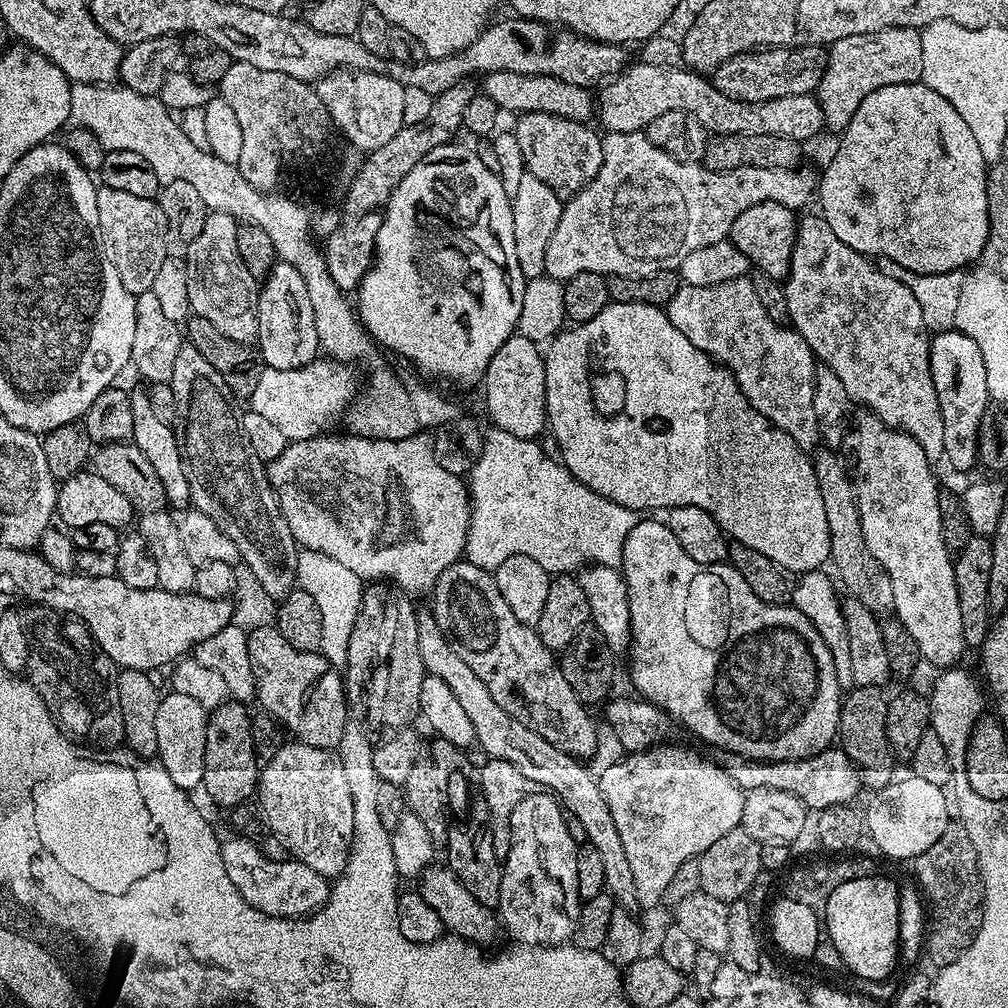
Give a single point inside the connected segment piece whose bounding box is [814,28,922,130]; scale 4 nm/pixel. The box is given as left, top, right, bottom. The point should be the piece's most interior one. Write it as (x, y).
(858, 65)

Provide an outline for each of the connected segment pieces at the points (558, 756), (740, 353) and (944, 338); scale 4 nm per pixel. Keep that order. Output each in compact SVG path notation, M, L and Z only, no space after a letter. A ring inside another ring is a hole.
M417 611L416 625L418 654L422 654L425 673L437 676L446 686L450 686L450 690L454 690L458 702L466 710L470 723L474 725L476 744L485 752L483 755L494 760L510 762L510 766L526 774L529 785L541 784L539 786L541 789L551 793L569 813L572 811L573 818L588 835L588 840L592 843L597 858L600 859L598 872L604 879L605 891L612 896L619 907L635 909L637 900L633 872L630 870L630 858L626 858L625 847L622 846L621 835L618 834L614 822L614 814L606 804L606 798L600 789L600 781L594 775L593 769L583 768L580 765L583 763L577 757L558 750L558 746L546 742L542 734L534 734L534 730L522 726L518 718L506 714L506 710L502 710L502 706L498 706L498 702L490 698L490 690L486 690L482 678L478 678L478 674L474 674L474 670L470 670L470 666L462 662L460 653L456 651L452 641L444 635L436 619L432 617L431 611Z
M748 276L722 282L718 286L690 286L681 283L677 293L666 305L666 311L670 322L674 322L674 326L682 330L682 334L686 334L686 338L690 338L690 342L694 342L698 350L702 350L731 372L742 394L748 399L750 406L758 410L758 414L765 416L775 428L790 434L790 438L794 438L794 442L801 448L812 450L817 447L816 440L818 444L821 439L814 406L818 361L795 328L774 322L774 318L766 314L762 302L758 302L758 294L754 294L754 286Z
M937 332L931 337L931 342L930 366L934 390L938 394L938 406L942 410L946 460L956 468L968 468L972 463L977 463L980 423L990 408L986 362L982 362L982 350L978 350L978 342L961 332Z

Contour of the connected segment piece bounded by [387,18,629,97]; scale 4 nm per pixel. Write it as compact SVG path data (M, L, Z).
M511 19L500 20L497 24L489 23L480 33L480 37L470 42L470 46L441 60L424 58L421 59L421 64L416 64L413 68L395 62L389 63L387 75L405 88L418 87L432 97L456 87L457 84L465 83L470 78L467 76L483 78L489 72L553 76L567 84L592 90L601 82L619 76L629 63L628 56L624 53L627 51L621 45L590 40L567 30L557 31L560 33L552 40L551 34L548 33L551 32L549 25L541 24L539 20Z

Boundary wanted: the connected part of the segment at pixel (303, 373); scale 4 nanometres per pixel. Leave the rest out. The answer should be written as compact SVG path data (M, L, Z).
M316 358L311 364L298 369L263 369L261 376L255 377L250 393L251 411L263 417L282 430L288 442L309 440L327 433L332 423L348 406L354 388L344 388L344 376L340 376L339 365L328 358Z

